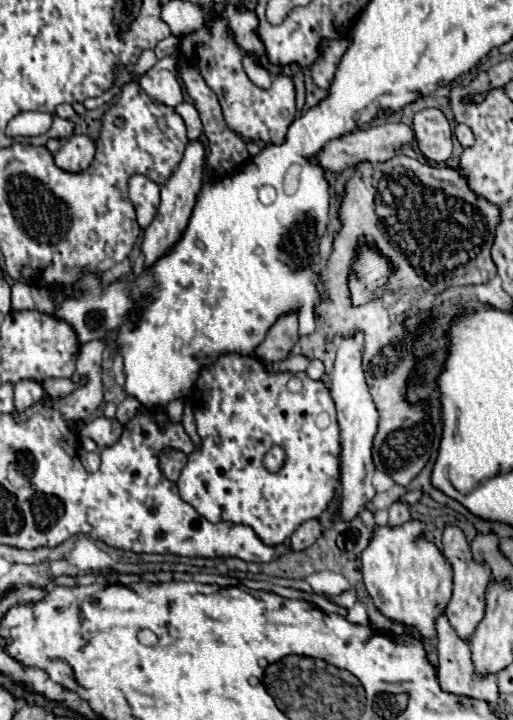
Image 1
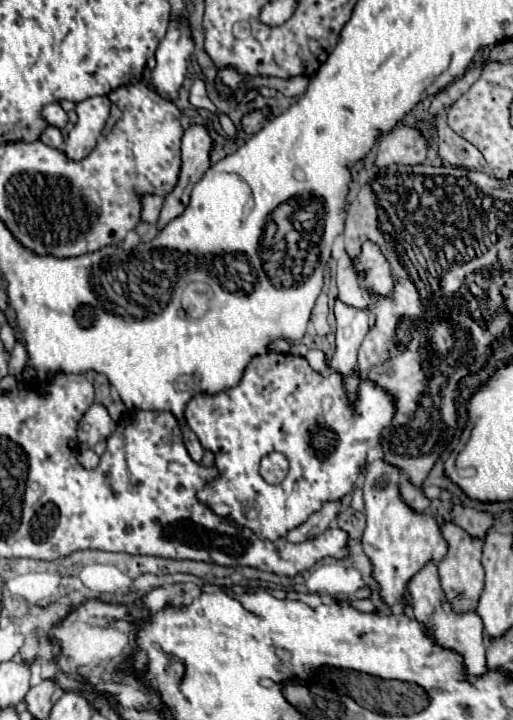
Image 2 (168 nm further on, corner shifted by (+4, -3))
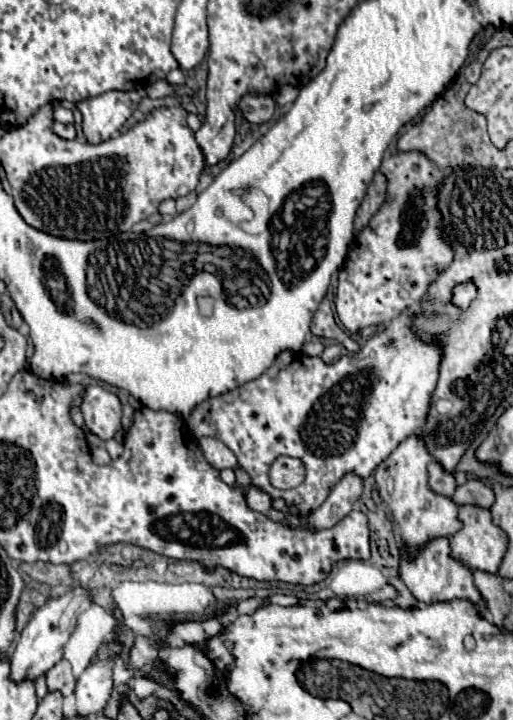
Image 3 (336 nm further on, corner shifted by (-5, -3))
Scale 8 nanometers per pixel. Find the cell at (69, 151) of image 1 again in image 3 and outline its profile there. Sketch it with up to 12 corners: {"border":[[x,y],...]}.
{"border":[[143,89],[77,103],[87,143],[107,141],[131,117]]}

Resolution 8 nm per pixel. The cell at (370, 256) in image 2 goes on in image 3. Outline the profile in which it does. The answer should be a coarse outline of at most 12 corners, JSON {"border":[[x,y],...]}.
{"border":[[421,153],[383,159],[335,311],[351,335],[419,307],[449,267]]}

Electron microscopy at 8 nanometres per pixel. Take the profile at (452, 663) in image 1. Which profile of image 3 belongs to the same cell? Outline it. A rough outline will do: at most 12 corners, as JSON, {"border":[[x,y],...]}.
{"border":[[433,539],[401,549],[401,579],[415,599],[467,599],[485,617],[473,573]]}

